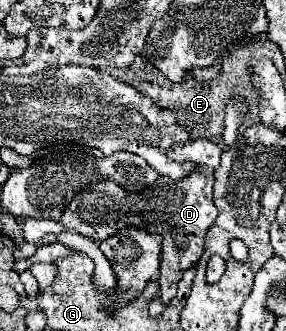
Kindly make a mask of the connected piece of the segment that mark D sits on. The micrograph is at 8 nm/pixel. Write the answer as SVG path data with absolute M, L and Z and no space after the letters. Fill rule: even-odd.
M196 166L188 178L182 180L158 180L156 184L140 190L128 192L114 182L96 182L86 186L76 194L70 206L64 210L60 224L96 242L118 234L120 228L132 226L146 230L150 234L162 236L162 256L160 256L160 300L166 304L176 296L182 272L198 262L204 250L204 234L216 220L218 212L212 202L212 170Z

